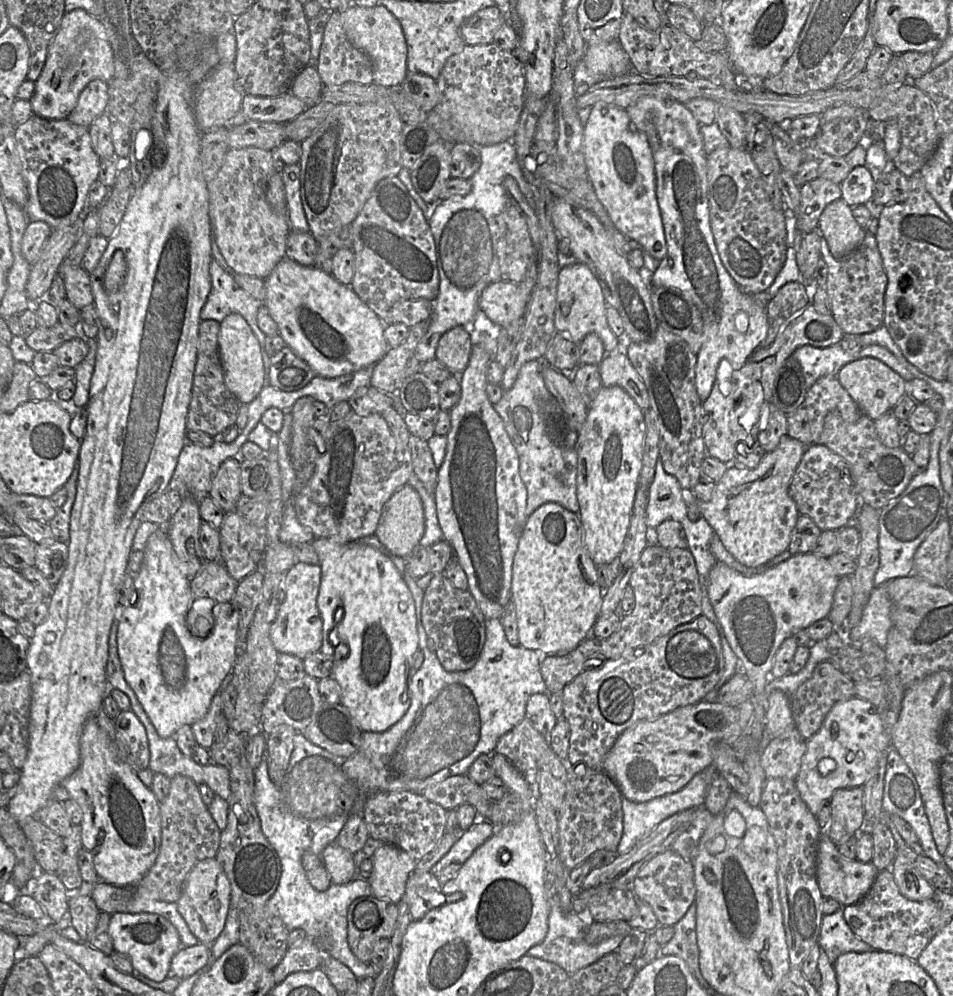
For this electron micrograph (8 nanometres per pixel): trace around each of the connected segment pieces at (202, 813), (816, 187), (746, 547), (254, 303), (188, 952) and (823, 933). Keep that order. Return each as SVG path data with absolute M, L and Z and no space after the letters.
M176 775L170 779L167 797L159 802L161 816L161 845L155 863L138 883L150 892L153 899L177 902L182 894L184 881L200 861L216 858L220 834L208 807L203 803L198 785L189 777Z
M818 177L800 188L801 203L795 211L795 227L803 235L818 231L819 219L825 207L841 198L841 186Z
M788 434L780 439L778 446L767 452L757 467L748 469L738 465L729 465L722 478L716 483L709 501L697 501L697 508L719 537L725 549L742 565L756 568L769 562L788 549L792 531L799 512L795 501L789 494L790 482L798 467L806 446Z
M213 258L209 273L211 290L201 309L200 319L202 321L215 320L220 323L229 314L240 314L258 339L263 355L265 385L268 385L270 357L265 349L267 335L261 331L257 322L258 311L263 303L240 288L233 275Z
M210 945L181 946L171 960L169 975L184 980L212 963Z
M842 908L824 915L821 925L818 944L827 954L830 962L835 963L837 958L847 952L870 952L873 948L856 937L843 915Z

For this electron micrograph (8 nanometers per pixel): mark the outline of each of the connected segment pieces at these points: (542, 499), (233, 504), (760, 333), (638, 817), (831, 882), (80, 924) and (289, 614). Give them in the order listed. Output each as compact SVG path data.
M532 360L524 363L517 375L513 386L503 392L499 402L493 405L493 408L500 416L504 428L514 445L519 457L519 473L527 490L527 519L541 505L549 502L559 504L567 510L579 516L580 506L576 494L576 478L577 478L577 453L575 448L563 448L552 442L549 438L541 417L542 402L551 397L541 375L542 362L540 360Z
M231 457L221 463L212 480L209 496L224 513L235 511L243 498L240 483L240 457Z
M645 96L625 110L636 129L645 133L648 138L654 159L656 197L667 242L667 255L651 275L650 286L675 288L681 291L702 316L702 346L697 354L695 385L700 400L704 402L712 391L720 361L727 359L733 370L739 370L767 338L769 323L766 304L771 297L767 295L767 290L760 294L743 292L721 261L711 229L707 154L700 132L701 124L684 104L674 99Z
M713 765L697 773L682 789L677 792L653 798L646 802L633 802L622 796L623 832L616 853L624 855L641 839L647 836L660 822L687 809L703 806L707 788L715 771Z
M821 832L818 853L816 877L823 897L829 897L836 900L842 907L849 906L859 902L870 890L878 870L871 862L863 863L844 858L838 851L835 843Z
M69 893L68 909L71 925L79 934L81 941L90 945L100 913L92 896Z
M297 562L290 568L284 576L285 600L279 605L277 616L270 627L270 639L275 650L278 653L286 653L297 656L303 660L307 655L320 652L323 640L322 634L322 618L317 606L317 597L319 593L321 580L321 566Z

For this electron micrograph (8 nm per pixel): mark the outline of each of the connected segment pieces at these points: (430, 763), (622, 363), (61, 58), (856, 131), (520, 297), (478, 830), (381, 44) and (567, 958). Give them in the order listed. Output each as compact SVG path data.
M498 619L486 620L485 626L486 626L486 640L478 661L476 662L473 668L461 672L446 671L442 667L434 651L429 648L429 639L426 632L420 631L420 635L418 635L418 645L419 649L421 649L423 652L424 660L420 668L413 674L410 680L410 688L409 688L410 706L408 710L400 720L398 720L394 725L392 725L389 729L383 732L363 731L361 746L359 750L351 757L344 758L340 756L335 756L329 753L327 750L323 749L322 747L313 744L302 733L296 733L293 738L294 748L291 754L289 766L286 770L284 780L280 785L274 784L269 777L268 759L263 759L262 762L258 765L258 767L254 769L254 780L255 780L254 801L260 819L261 829L267 840L270 842L270 844L277 852L282 866L282 872L278 887L275 893L267 902L269 911L272 912L274 915L280 917L289 931L300 928L306 932L307 936L315 938L319 948L322 949L322 951L327 951L330 956L342 962L345 966L347 966L350 969L350 971L355 975L357 979L363 979L367 977L375 978L380 970L374 968L370 963L364 963L360 961L351 951L347 939L348 908L355 899L362 896L372 895L371 885L366 879L353 879L348 884L338 885L332 883L326 891L323 892L317 891L311 886L306 877L301 862L302 855L305 851L311 851L314 854L321 856L326 846L328 846L330 843L334 841L337 841L337 837L340 834L347 820L347 817L353 814L363 816L364 807L367 800L369 799L369 797L371 797L373 794L377 792L410 791L421 793L428 786L439 783L451 776L466 775L470 766L480 755L495 753L495 747L498 740L504 734L512 730L517 724L519 724L525 718L526 704L529 697L533 694L548 692L543 677L541 675L540 665L543 659L549 655L545 655L541 652L536 652L534 650L529 650L521 646L512 646L508 642L504 632L504 628L502 627L500 620Z
M623 349L606 354L599 372L602 386L620 386L642 410L649 409L648 390Z
M83 9L65 13L60 29L49 45L45 65L29 100L33 113L48 120L66 119L84 88L97 79L109 84L114 71L113 50L102 22Z
M841 105L821 114L814 140L823 153L844 157L856 146L867 131L868 109Z
M505 281L491 283L484 288L478 298L479 310L483 311L495 325L506 329L516 343L521 336L522 320L530 297L529 293L522 293L517 284Z
M480 820L474 822L432 867L430 872L438 878L441 871L451 863L462 865L479 846L494 834L494 827L489 821Z
M352 3L340 12L340 16L348 40L371 59L373 83L385 87L401 85L407 74L407 45L396 17L379 4L360 7Z
M557 893L552 900L549 901L550 913L548 917L548 932L545 939L528 950L527 955L536 957L548 962L552 962L568 974L572 975L575 972L583 969L598 960L603 956L616 952L625 936L613 936L596 945L589 945L585 942L584 936L587 928L590 925L584 924L576 912L563 912L558 904Z

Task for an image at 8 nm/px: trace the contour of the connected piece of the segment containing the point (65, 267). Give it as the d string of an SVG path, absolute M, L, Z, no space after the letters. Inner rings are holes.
M64 261L59 268L59 274L64 281L66 298L75 308L81 310L93 304L90 275L82 266L72 266Z

